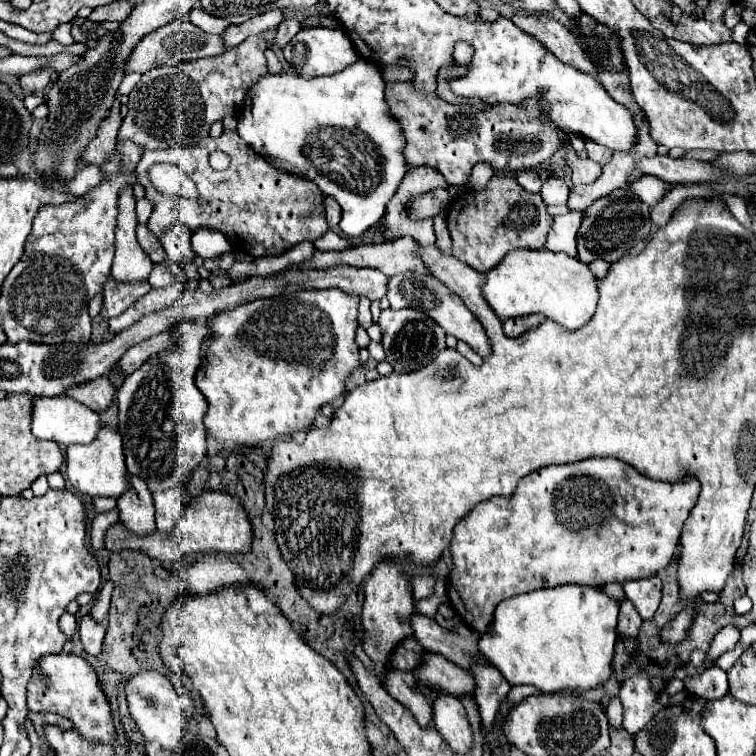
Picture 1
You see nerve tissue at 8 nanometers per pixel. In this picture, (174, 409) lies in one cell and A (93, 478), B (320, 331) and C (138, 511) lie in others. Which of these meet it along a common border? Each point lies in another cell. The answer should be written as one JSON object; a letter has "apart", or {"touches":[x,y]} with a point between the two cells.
{"A":{"touches":[123,450]},"B":{"touches":[206,401]},"C":{"touches":[142,479]}}

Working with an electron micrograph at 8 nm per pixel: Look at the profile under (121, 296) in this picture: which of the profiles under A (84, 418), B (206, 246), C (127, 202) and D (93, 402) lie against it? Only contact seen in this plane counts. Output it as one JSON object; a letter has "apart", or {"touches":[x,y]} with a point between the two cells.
{"A":"apart","B":"apart","C":{"touches":[128,284]},"D":"apart"}

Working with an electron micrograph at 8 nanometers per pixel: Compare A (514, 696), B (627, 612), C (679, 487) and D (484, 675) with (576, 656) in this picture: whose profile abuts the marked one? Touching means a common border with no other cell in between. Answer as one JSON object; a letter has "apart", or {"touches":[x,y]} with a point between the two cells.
{"A":{"touches":[528,685]},"B":{"touches":[617,617]},"C":{"touches":[536,590]},"D":{"touches":[500,673]}}

